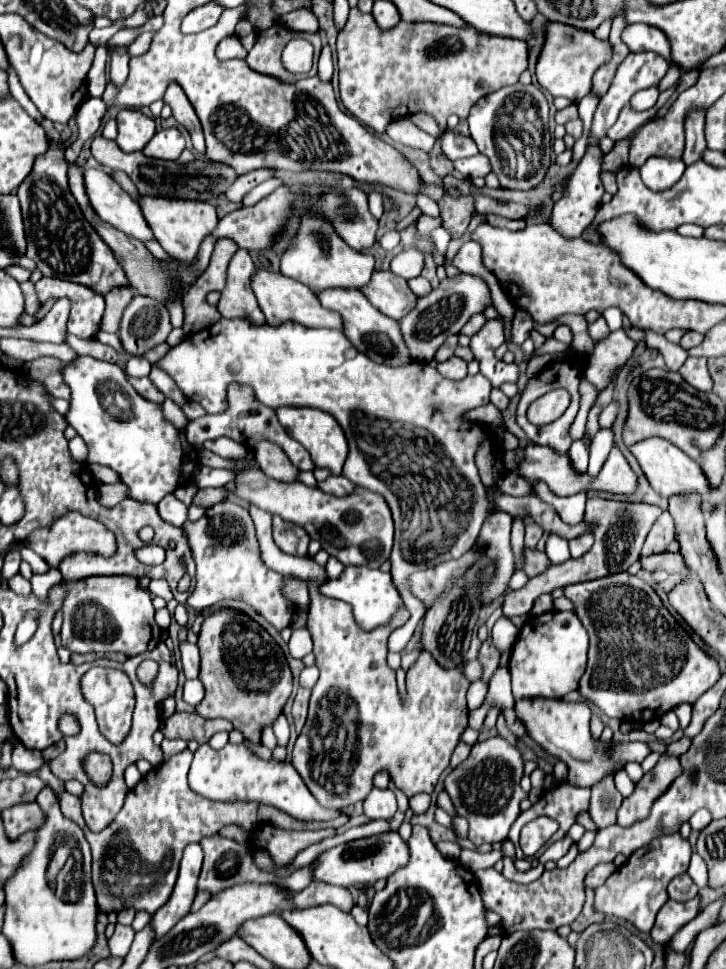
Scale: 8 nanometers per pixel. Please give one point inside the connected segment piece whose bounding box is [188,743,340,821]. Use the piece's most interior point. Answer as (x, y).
(234, 773)

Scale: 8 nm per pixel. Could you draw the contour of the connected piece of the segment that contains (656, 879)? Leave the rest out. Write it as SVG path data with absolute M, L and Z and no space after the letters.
M678 831L670 835L658 835L646 847L634 851L630 859L618 867L618 871L594 889L594 909L606 917L618 917L632 923L638 931L648 933L654 925L656 913L668 901L668 883L688 871L692 857L692 845Z

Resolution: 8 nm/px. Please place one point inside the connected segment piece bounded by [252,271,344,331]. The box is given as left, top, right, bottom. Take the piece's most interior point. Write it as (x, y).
(281, 299)

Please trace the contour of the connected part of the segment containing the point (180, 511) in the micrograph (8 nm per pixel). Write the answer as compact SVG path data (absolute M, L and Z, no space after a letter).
M174 493L166 495L160 503L158 503L158 513L164 521L176 525L176 527L182 527L186 521L188 521L188 507L174 497Z

